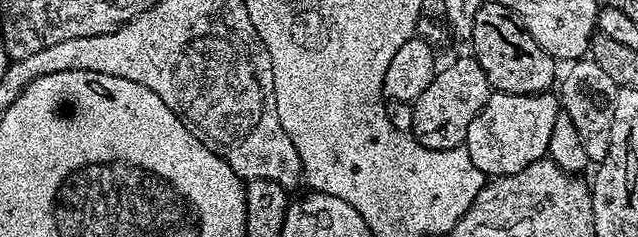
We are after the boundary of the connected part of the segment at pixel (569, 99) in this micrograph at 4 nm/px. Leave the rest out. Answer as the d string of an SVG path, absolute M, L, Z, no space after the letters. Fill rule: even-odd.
M576 60L570 67L572 69L564 77L562 74L558 82L557 96L561 102L562 112L567 113L569 119L573 119L573 127L577 127L577 135L581 138L581 147L585 147L588 162L598 163L605 159L605 155L609 155L613 111L620 88L593 60Z

